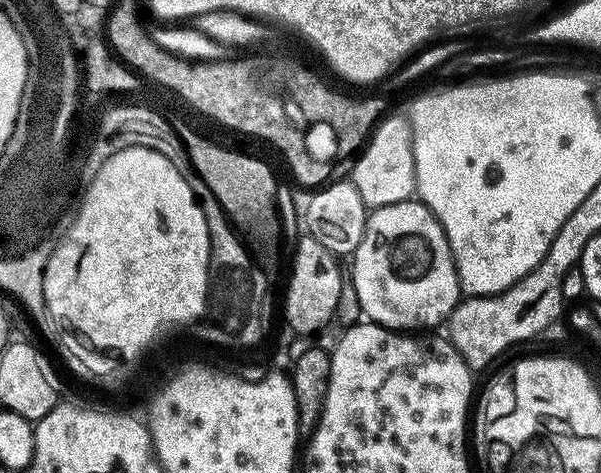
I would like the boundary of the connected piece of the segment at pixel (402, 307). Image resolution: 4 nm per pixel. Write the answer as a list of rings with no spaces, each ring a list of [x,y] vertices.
[[[420,199],[400,201],[372,210],[366,216],[363,239],[351,254],[353,293],[374,325],[398,331],[429,331],[432,325],[448,322],[458,301],[462,300],[461,284],[443,227]]]

